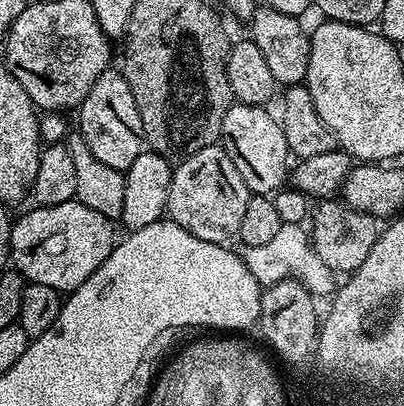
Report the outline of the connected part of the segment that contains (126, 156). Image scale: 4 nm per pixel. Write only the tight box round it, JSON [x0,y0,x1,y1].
[79,68,145,171]

